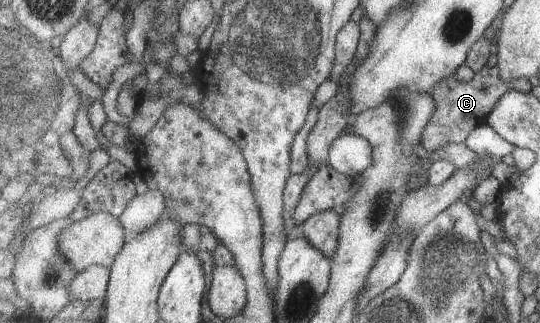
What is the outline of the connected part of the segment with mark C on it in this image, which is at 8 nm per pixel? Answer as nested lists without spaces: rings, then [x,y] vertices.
[[[497,65],[485,66],[466,83],[455,79],[455,76],[443,79],[431,93],[436,101],[436,109],[423,131],[422,147],[430,154],[449,143],[465,144],[473,129],[485,122],[497,102],[507,91],[513,90],[513,87],[515,81],[503,81]]]

